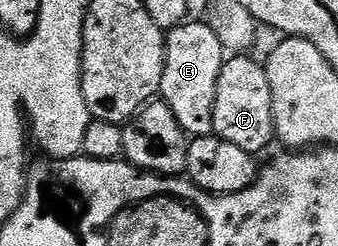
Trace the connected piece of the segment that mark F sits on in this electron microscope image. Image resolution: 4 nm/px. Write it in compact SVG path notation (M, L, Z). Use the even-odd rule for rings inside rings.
M231 56L224 61L221 76L217 76L217 96L211 109L211 128L214 137L229 140L229 144L237 144L237 148L245 148L245 152L259 156L273 142L273 96L266 69L247 57L251 56Z

